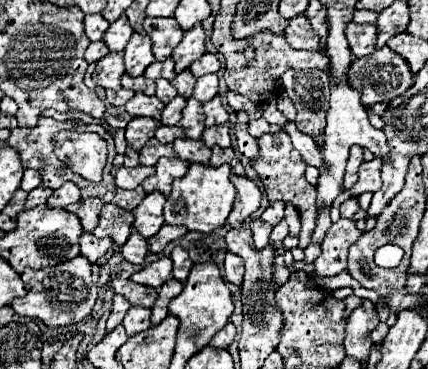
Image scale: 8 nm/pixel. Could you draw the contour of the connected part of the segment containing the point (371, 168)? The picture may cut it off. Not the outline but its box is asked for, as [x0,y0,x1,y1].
[350,159,382,195]

